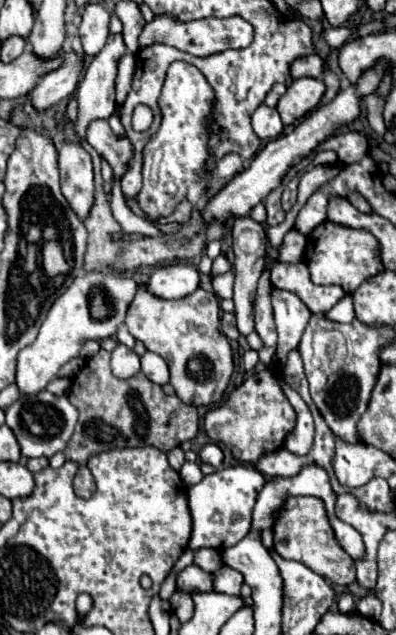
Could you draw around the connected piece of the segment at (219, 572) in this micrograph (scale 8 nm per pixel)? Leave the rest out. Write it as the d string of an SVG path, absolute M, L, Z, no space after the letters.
M222 565L222 567L216 569L212 575L214 575L212 591L216 591L216 593L226 593L226 595L240 595L240 585L244 583L244 579L240 577L240 573L236 573L234 569Z

